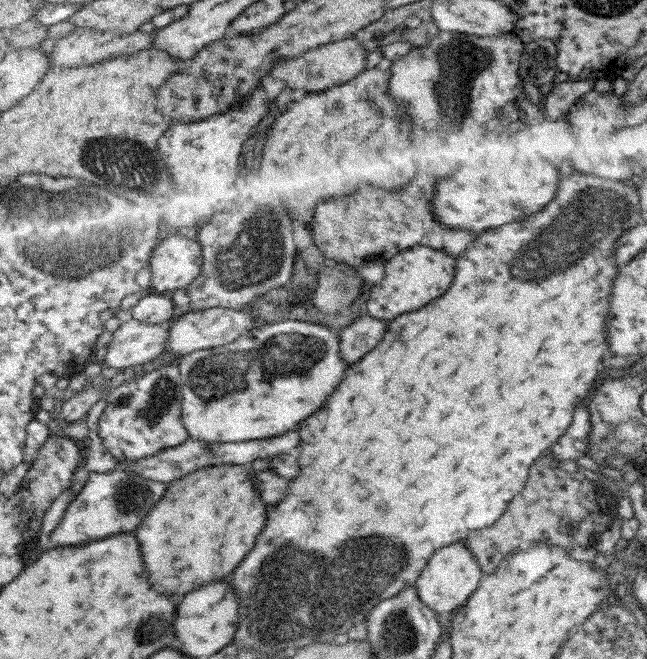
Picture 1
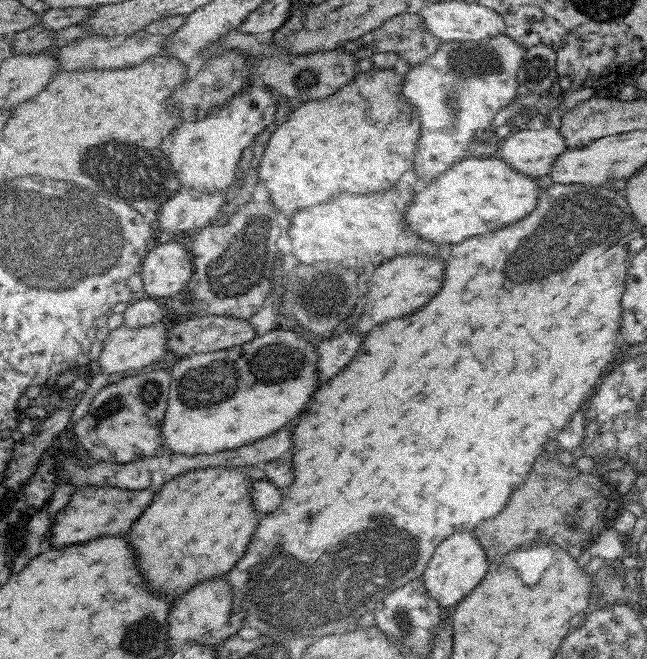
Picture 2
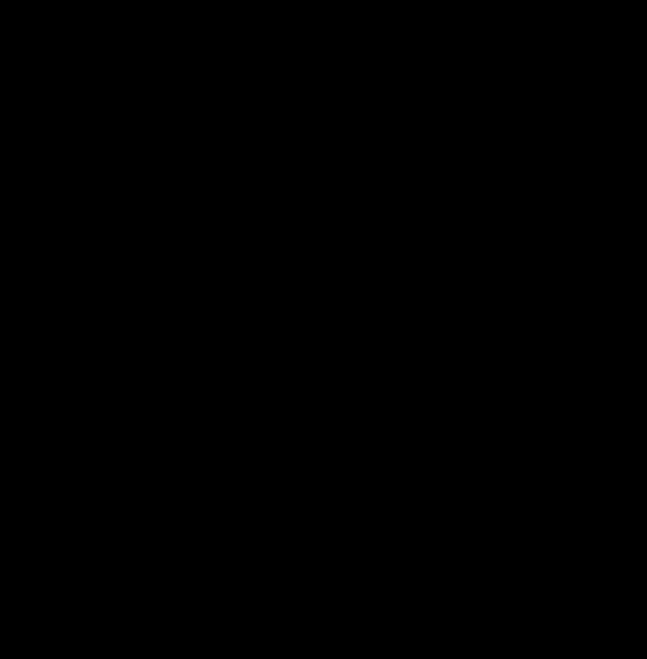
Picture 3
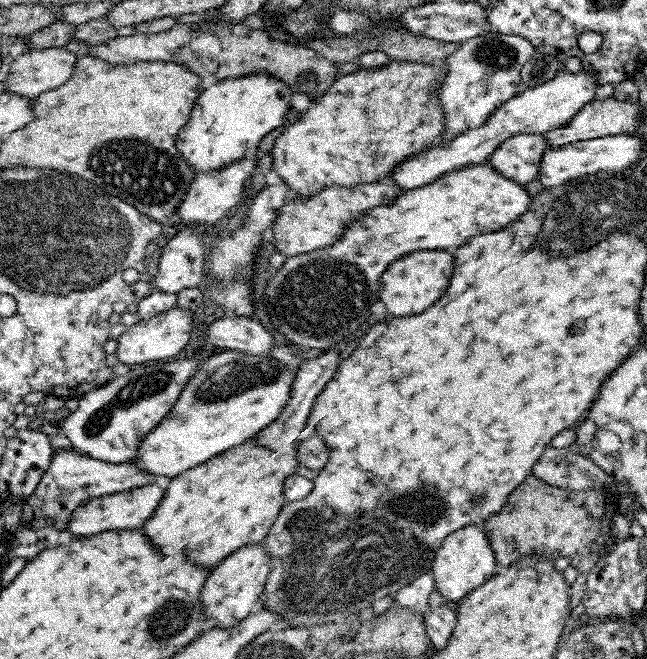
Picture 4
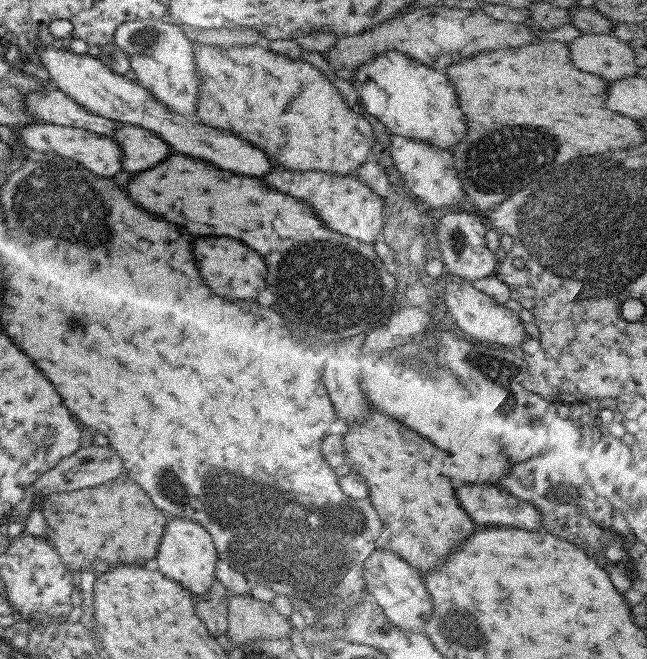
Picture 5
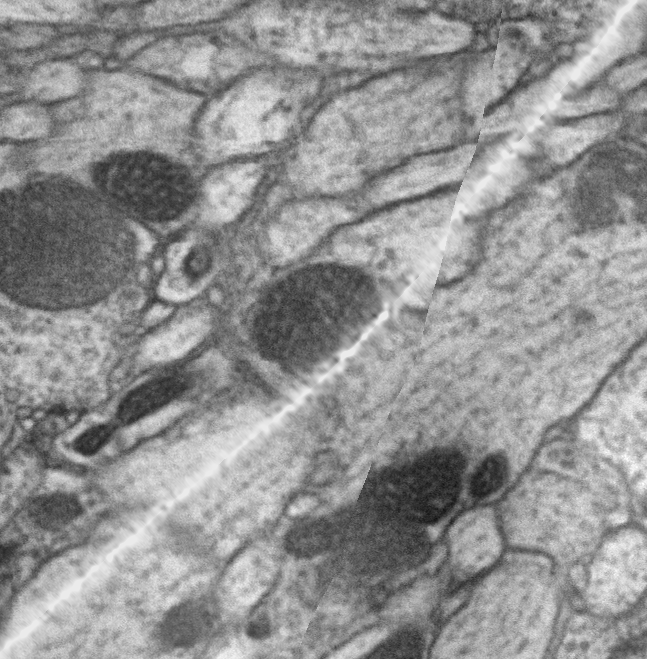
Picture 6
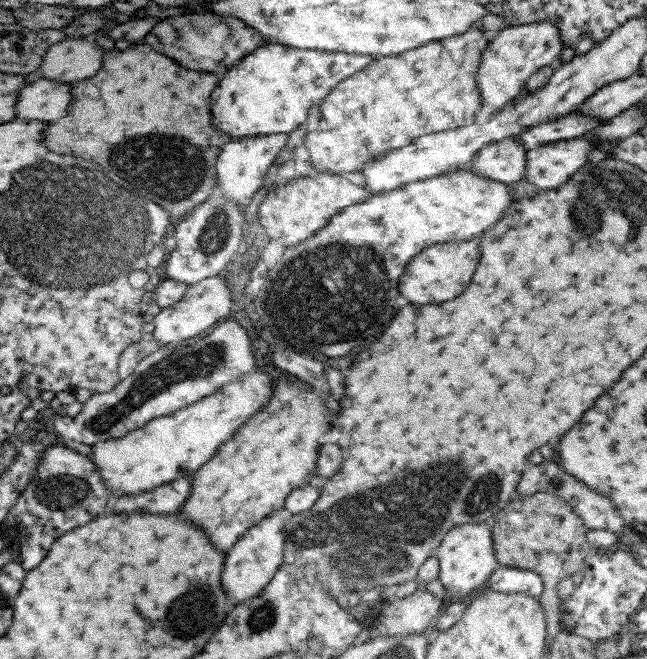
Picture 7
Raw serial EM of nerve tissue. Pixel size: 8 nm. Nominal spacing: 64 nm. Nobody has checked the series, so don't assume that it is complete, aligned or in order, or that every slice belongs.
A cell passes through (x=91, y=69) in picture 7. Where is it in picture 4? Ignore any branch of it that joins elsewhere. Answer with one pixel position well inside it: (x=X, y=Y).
(x=39, y=72)

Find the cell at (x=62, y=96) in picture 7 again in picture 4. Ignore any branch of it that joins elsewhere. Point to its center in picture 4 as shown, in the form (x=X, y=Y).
(x=9, y=113)

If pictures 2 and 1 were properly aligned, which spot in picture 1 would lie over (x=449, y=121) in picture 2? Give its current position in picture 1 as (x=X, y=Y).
(x=452, y=115)

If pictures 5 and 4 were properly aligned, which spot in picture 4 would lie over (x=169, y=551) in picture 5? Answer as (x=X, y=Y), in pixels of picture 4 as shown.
(x=486, y=555)

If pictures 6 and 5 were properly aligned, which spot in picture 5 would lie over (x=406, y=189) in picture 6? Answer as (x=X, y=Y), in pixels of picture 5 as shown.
(x=242, y=163)

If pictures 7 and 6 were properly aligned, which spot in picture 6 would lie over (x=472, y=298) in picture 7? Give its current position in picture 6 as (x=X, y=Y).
(x=483, y=278)

